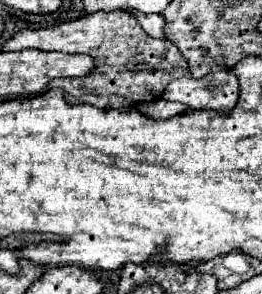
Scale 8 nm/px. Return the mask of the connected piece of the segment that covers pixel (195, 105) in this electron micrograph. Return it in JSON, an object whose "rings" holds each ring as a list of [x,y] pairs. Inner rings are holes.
{"rings":[[[215,71],[215,73],[199,77],[199,79],[187,75],[183,79],[173,79],[161,97],[167,101],[185,103],[193,111],[195,109],[213,109],[221,115],[229,115],[231,109],[237,105],[237,99],[239,99],[239,81],[237,81],[233,71]]]}

